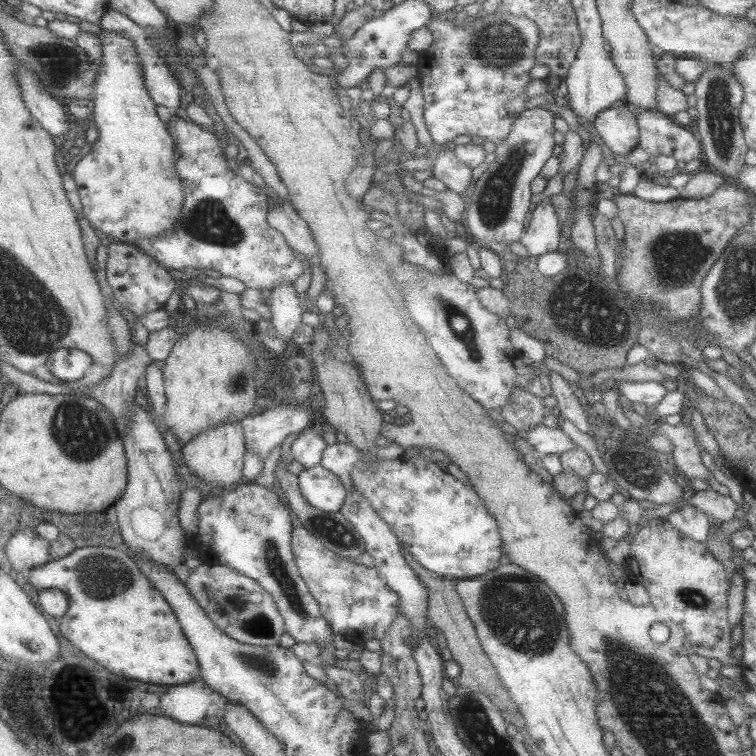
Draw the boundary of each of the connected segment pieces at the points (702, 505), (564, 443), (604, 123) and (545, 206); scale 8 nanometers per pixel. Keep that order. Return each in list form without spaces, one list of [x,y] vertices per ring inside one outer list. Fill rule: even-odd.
[[[713,490],[690,493],[686,500],[687,504],[720,522],[733,520],[739,509],[739,504],[730,496],[722,496]]]
[[[540,424],[522,433],[528,438],[528,443],[534,446],[541,458],[548,454],[559,454],[578,447],[568,434],[560,426],[556,428],[546,427]]]
[[[625,101],[598,113],[594,126],[606,146],[616,155],[628,155],[637,147],[638,113]]]
[[[538,198],[538,206],[530,212],[526,233],[522,235],[520,244],[528,250],[528,254],[539,256],[559,249],[565,244],[558,224],[558,215],[549,198]]]

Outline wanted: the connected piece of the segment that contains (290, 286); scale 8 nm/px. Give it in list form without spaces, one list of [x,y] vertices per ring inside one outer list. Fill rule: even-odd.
[[[282,283],[273,291],[271,306],[274,309],[272,322],[277,330],[277,335],[286,340],[294,341],[296,331],[300,329],[304,320],[304,301],[298,296],[298,290],[294,283]]]

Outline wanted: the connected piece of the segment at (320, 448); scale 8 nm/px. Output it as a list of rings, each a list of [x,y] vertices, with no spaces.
[[[318,423],[308,426],[298,435],[291,450],[295,462],[299,461],[305,469],[322,465],[326,449],[329,445],[324,440],[323,432]]]

